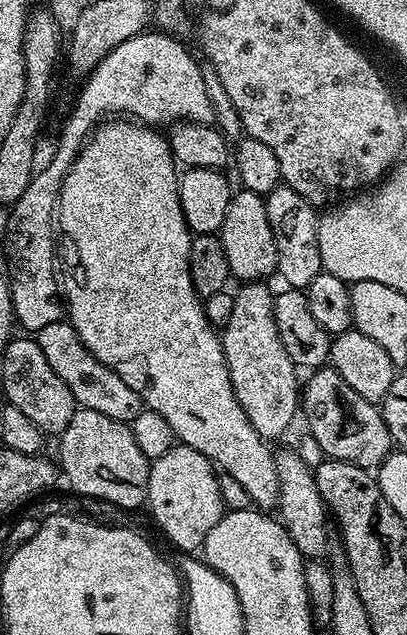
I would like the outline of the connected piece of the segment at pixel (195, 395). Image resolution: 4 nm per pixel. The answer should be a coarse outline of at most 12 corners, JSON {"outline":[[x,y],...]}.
{"outline":[[95,128],[62,180],[64,313],[145,408],[278,504],[190,274],[169,140]]}

